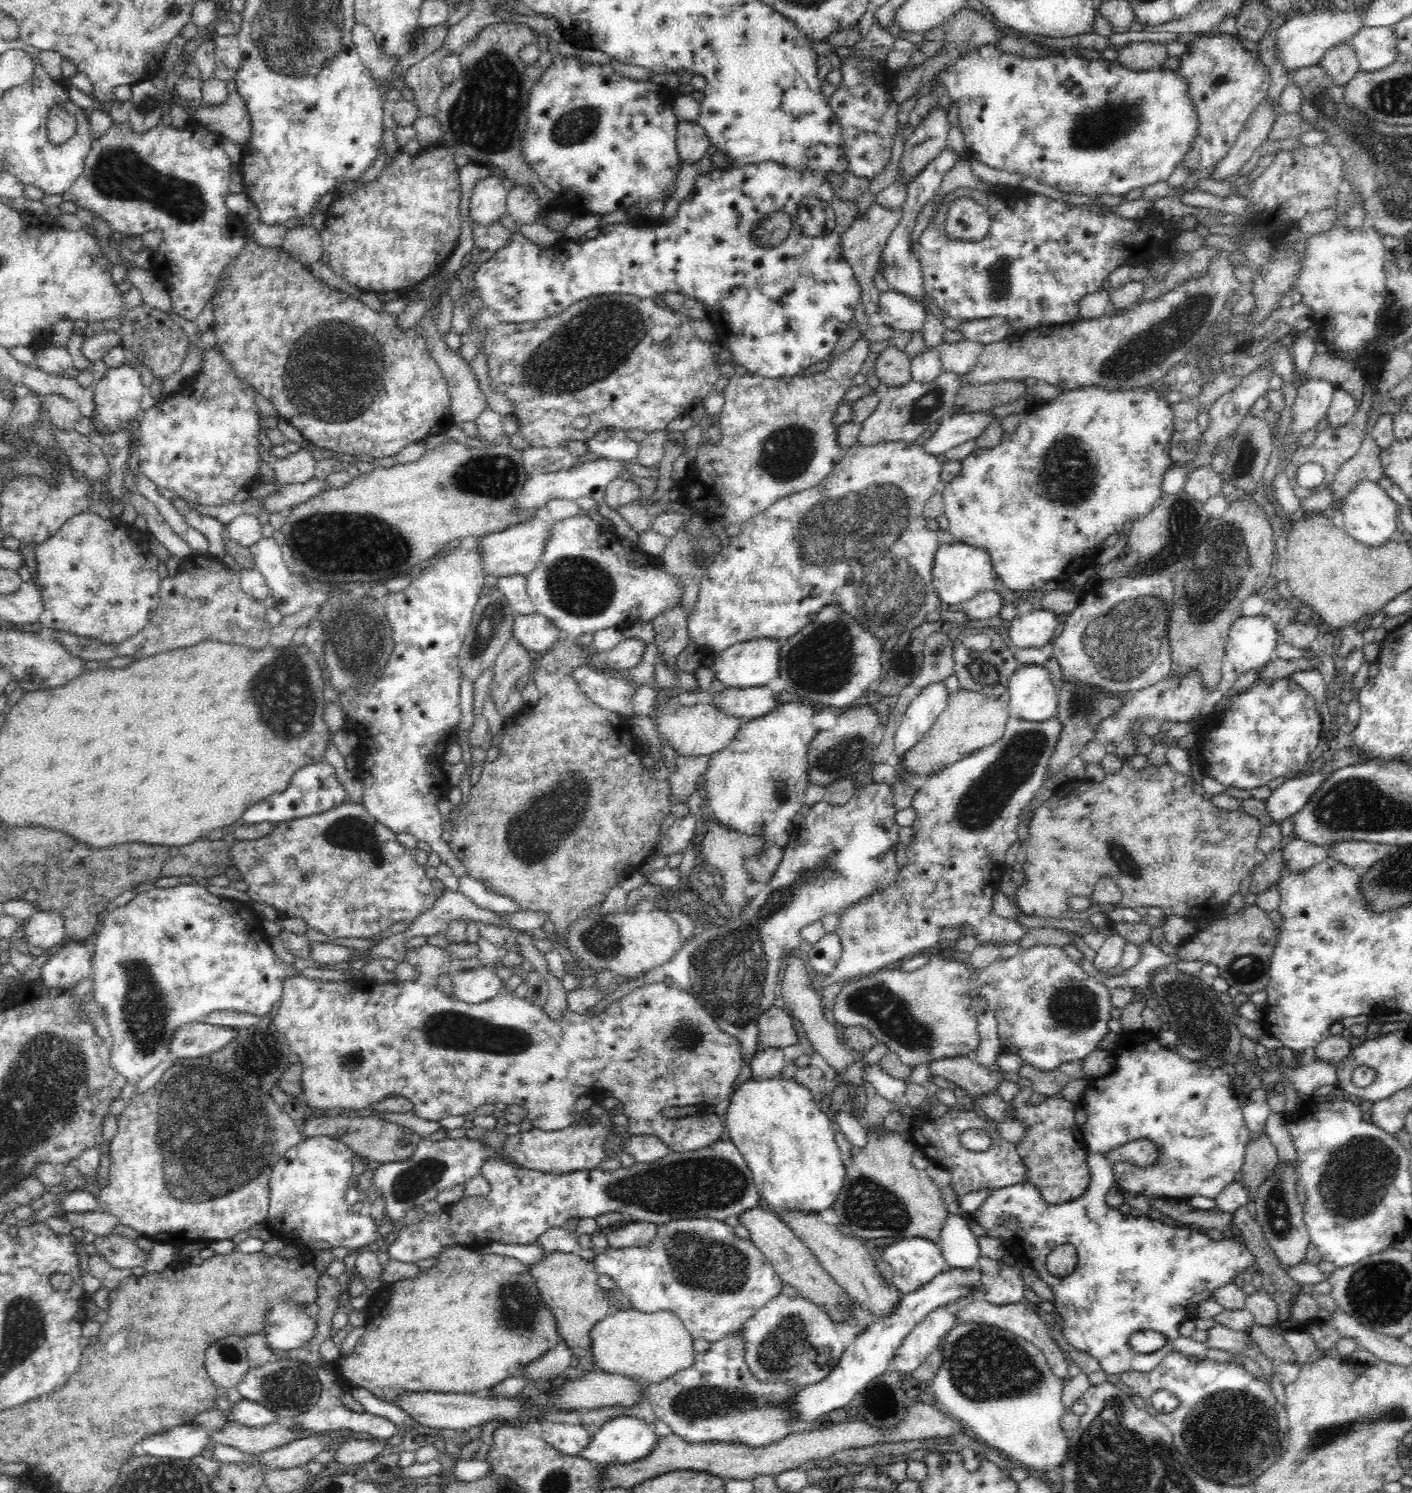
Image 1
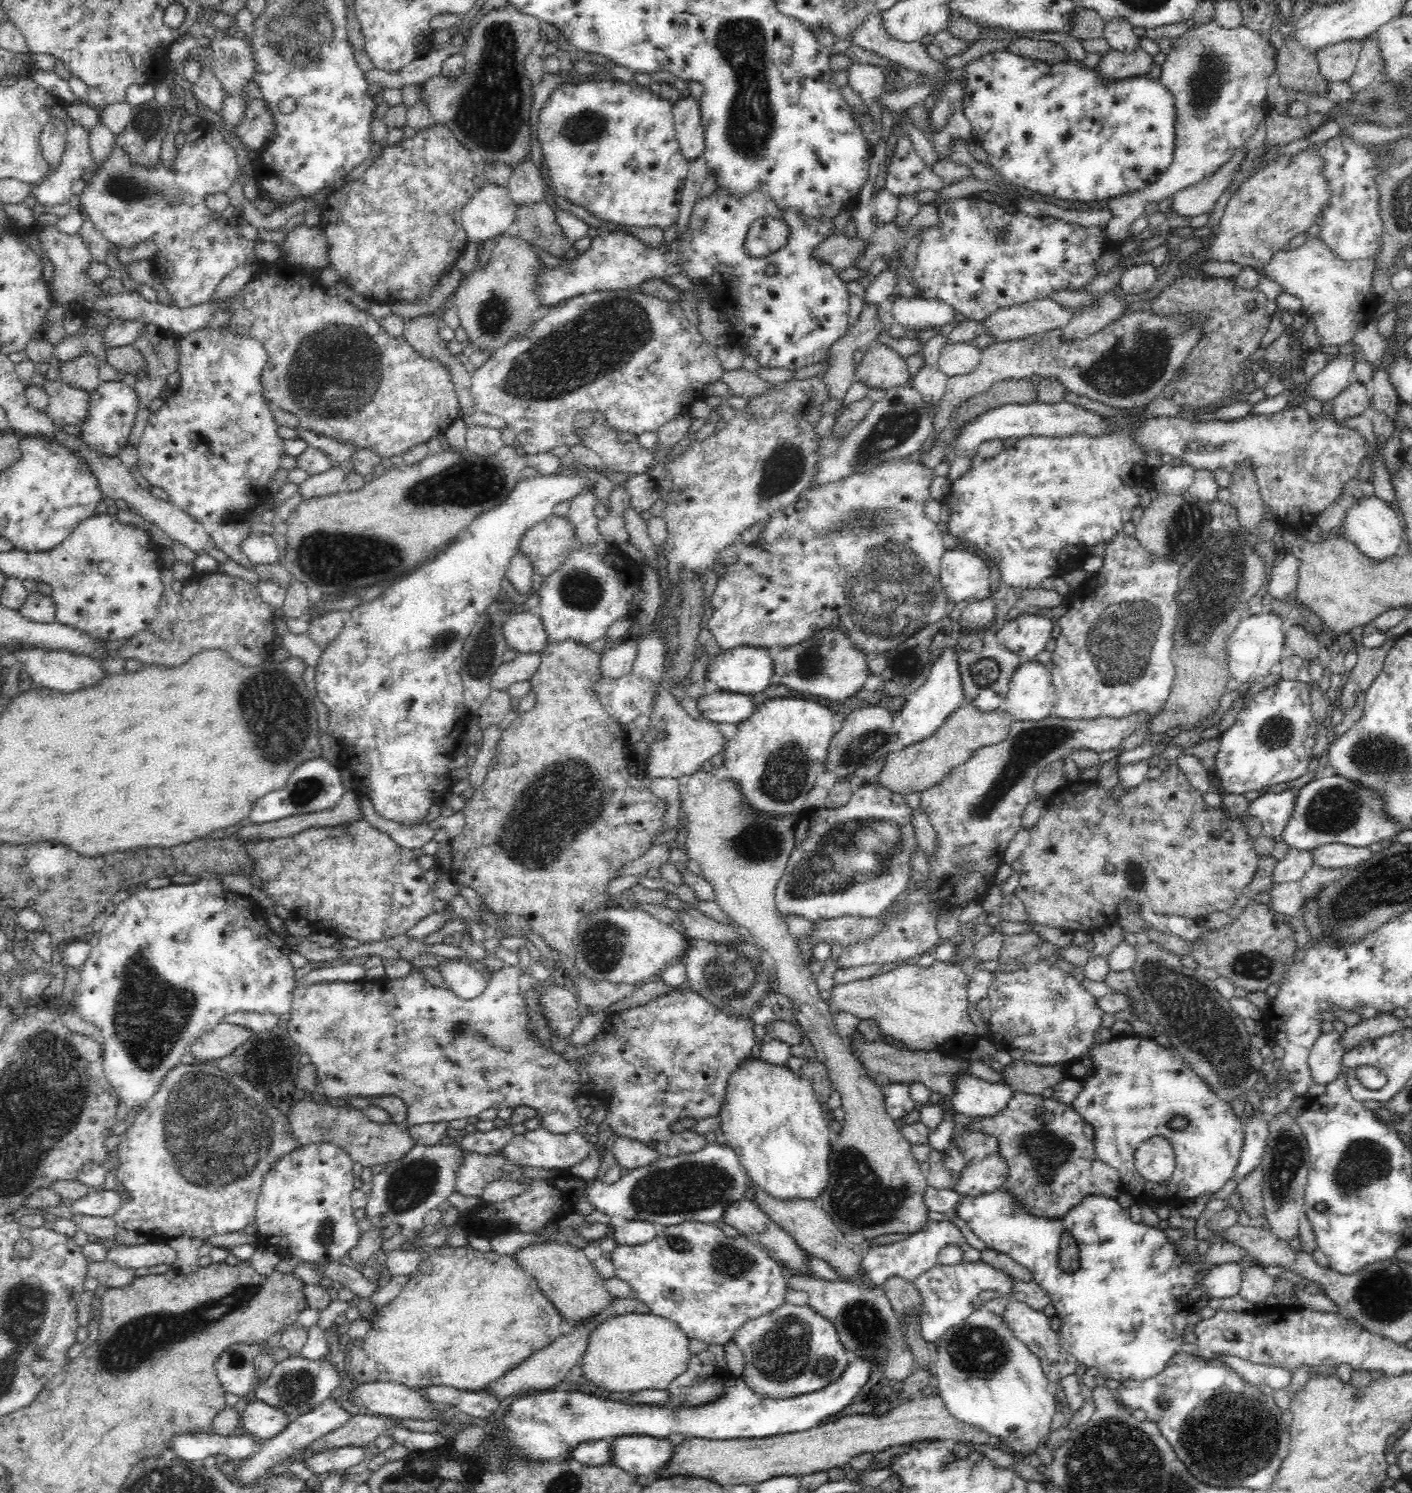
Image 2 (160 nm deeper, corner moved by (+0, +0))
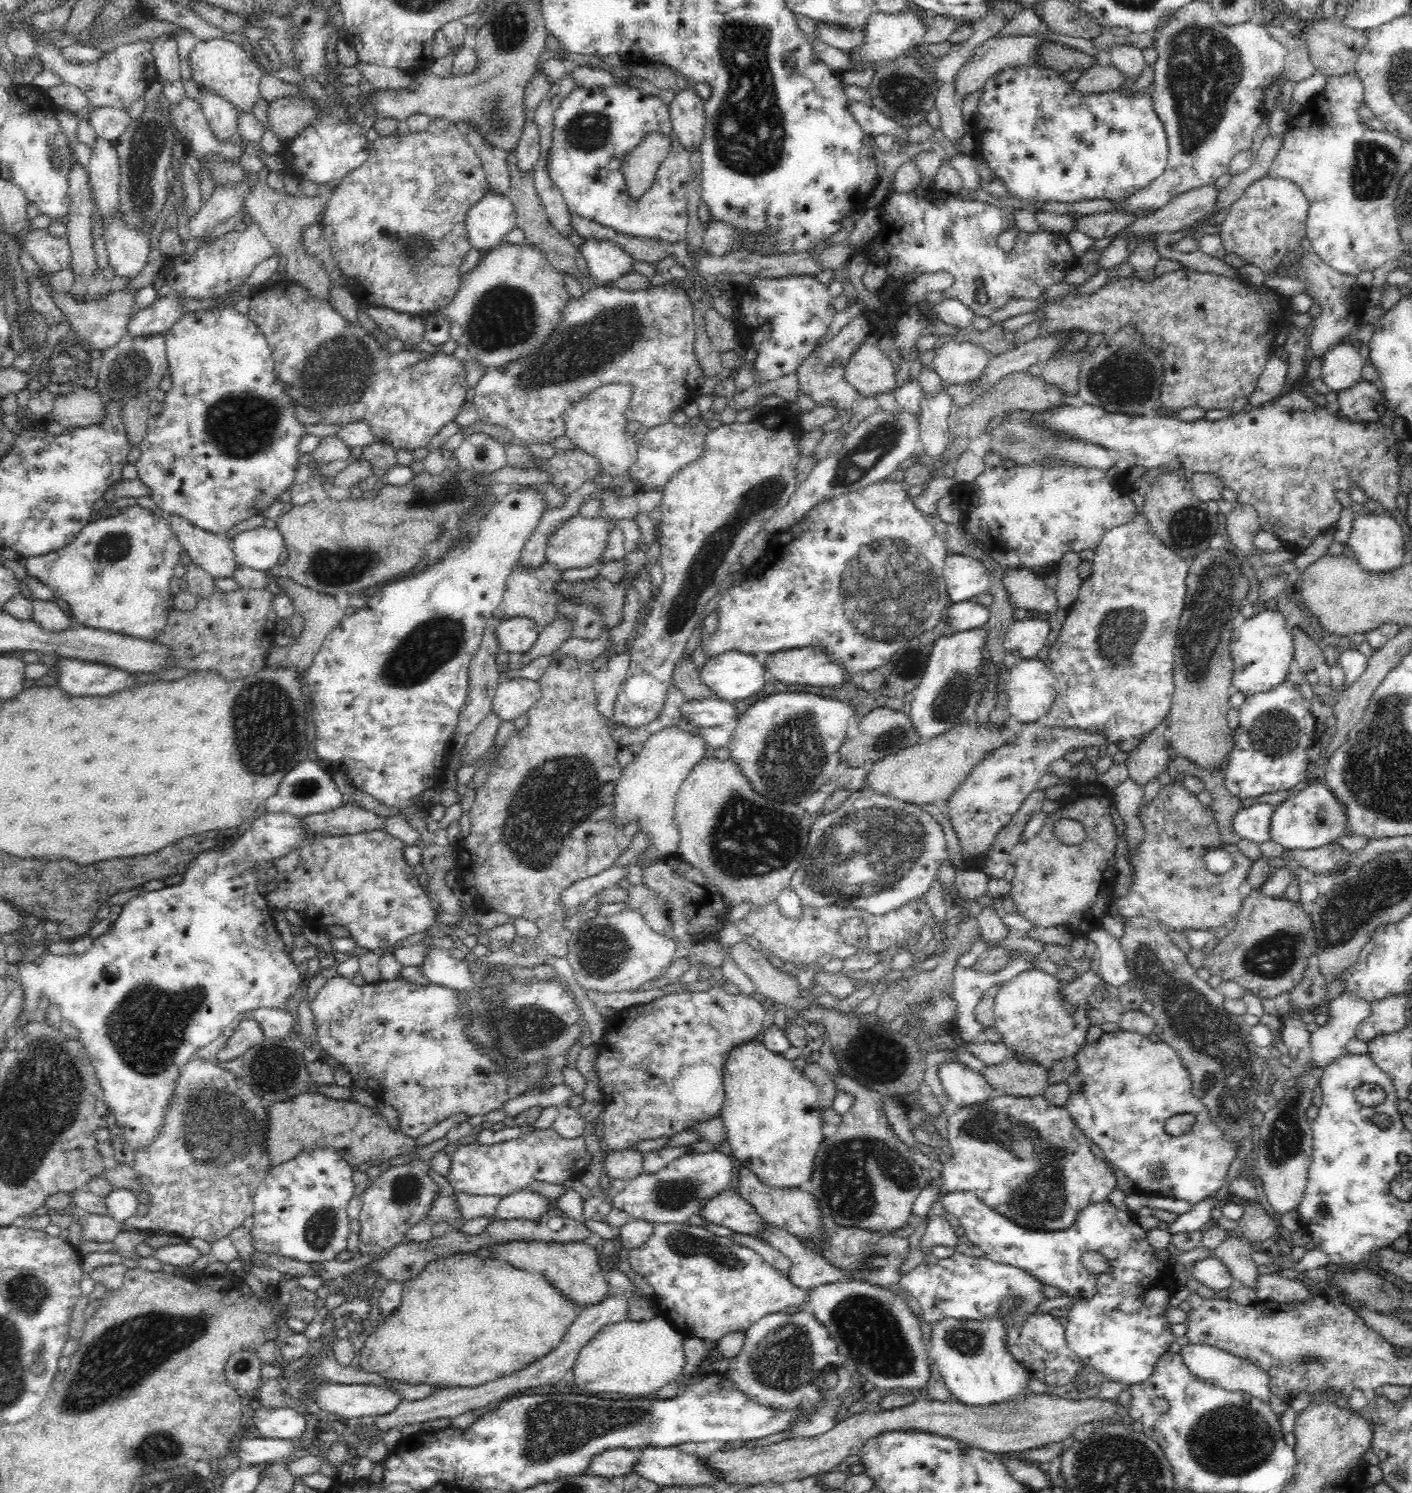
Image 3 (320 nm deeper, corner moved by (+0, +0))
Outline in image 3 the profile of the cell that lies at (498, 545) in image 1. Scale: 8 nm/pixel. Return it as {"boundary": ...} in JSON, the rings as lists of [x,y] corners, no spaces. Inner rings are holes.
{"boundary":[[[581,514],[574,515],[569,521],[562,523],[552,537],[548,539],[546,558],[560,570],[570,568],[588,568],[599,563],[605,553],[609,536],[614,528],[618,529],[616,521],[604,517],[586,518]]]}

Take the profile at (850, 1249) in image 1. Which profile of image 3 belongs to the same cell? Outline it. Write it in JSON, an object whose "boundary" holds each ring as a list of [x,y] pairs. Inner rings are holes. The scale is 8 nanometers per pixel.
{"boundary":[[[740,1164],[738,1169],[737,1187],[735,1189],[740,1196],[750,1203],[760,1218],[765,1222],[774,1224],[787,1230],[790,1234],[797,1236],[801,1241],[806,1238],[814,1237],[816,1241],[824,1240],[824,1233],[820,1229],[822,1221],[818,1217],[818,1205],[814,1197],[809,1193],[805,1186],[794,1188],[776,1188],[768,1186],[762,1182],[754,1171],[746,1165]]]}

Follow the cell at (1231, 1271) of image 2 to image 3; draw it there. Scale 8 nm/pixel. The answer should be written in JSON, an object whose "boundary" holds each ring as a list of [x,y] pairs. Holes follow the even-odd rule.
{"boundary":[[[1211,1255],[1192,1264],[1191,1269],[1187,1270],[1188,1274],[1198,1281],[1200,1285],[1204,1285],[1216,1292],[1232,1288],[1232,1276],[1220,1259]]]}

